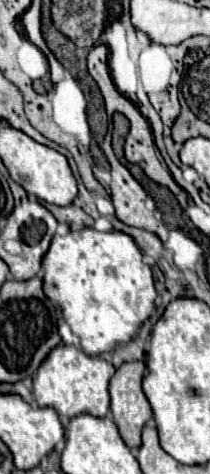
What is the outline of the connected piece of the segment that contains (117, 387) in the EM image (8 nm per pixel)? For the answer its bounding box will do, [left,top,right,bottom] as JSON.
[109,361,153,451]

